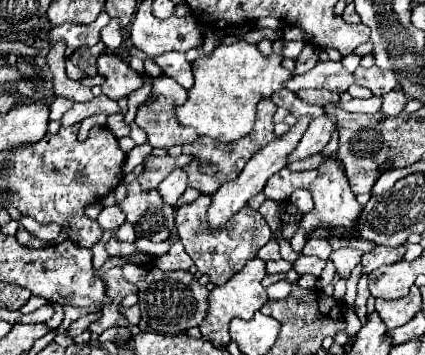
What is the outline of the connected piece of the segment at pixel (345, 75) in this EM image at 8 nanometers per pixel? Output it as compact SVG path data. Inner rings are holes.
M318 61L314 69L310 69L304 75L294 75L290 81L286 81L286 89L290 91L300 91L300 89L310 89L310 87L322 87L334 93L346 91L354 83L354 75L344 69L342 63L334 61Z

